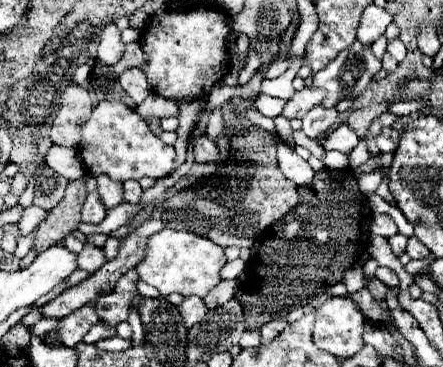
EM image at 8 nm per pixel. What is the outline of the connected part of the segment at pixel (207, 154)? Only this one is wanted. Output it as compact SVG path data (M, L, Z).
M199 135L193 139L193 153L197 163L211 163L217 157L217 147L213 141L209 141L205 135Z

